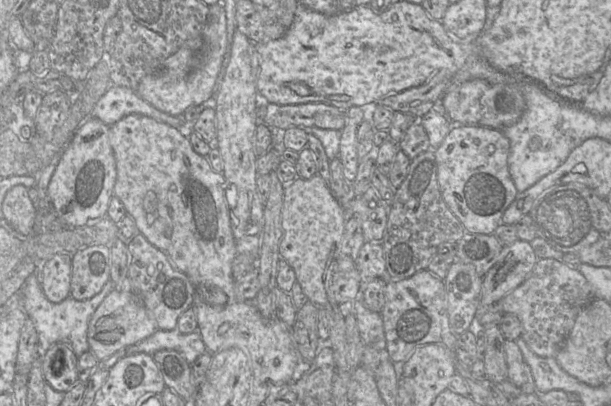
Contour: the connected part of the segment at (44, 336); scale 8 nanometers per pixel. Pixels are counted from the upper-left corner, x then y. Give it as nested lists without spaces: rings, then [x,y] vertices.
[[[31,274],[24,282],[20,290],[22,305],[28,317],[33,321],[39,338],[39,357],[43,359],[45,352],[55,343],[66,343],[79,358],[89,350],[87,340],[88,323],[104,298],[115,288],[109,279],[102,290],[88,300],[78,301],[72,296],[67,297],[60,303],[50,302],[44,295],[36,274]]]

